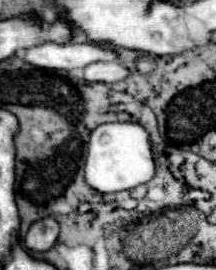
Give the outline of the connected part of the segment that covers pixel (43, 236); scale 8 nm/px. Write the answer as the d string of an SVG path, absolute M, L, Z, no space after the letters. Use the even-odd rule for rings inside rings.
M45 217L41 221L35 221L29 227L29 233L25 237L25 245L31 251L47 251L55 245L57 235L59 235L59 223L51 217Z

